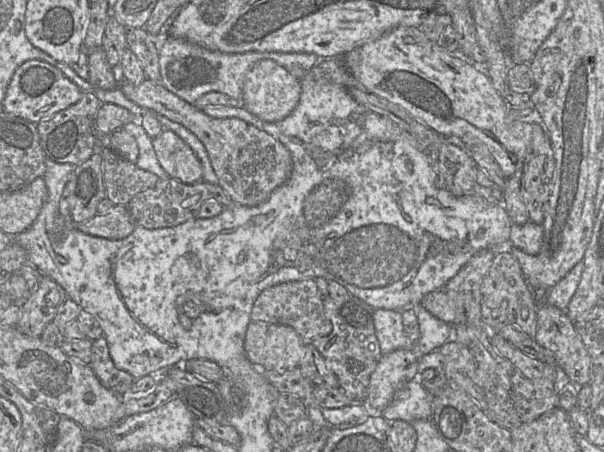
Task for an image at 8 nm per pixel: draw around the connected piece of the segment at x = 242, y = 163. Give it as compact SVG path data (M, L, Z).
M145 78L139 85L121 81L119 87L125 96L149 112L161 114L191 131L203 143L218 185L236 203L255 207L264 203L270 195L289 178L292 157L289 150L270 134L259 130L239 118L213 118L181 99L162 83Z

